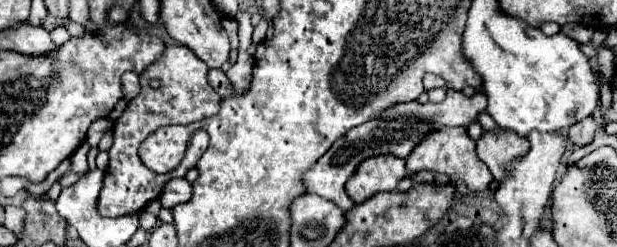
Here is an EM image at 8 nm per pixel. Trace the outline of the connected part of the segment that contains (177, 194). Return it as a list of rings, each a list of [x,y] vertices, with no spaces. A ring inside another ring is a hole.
[[[170,179],[160,195],[160,205],[164,209],[174,209],[180,203],[190,201],[192,185],[186,179]]]

